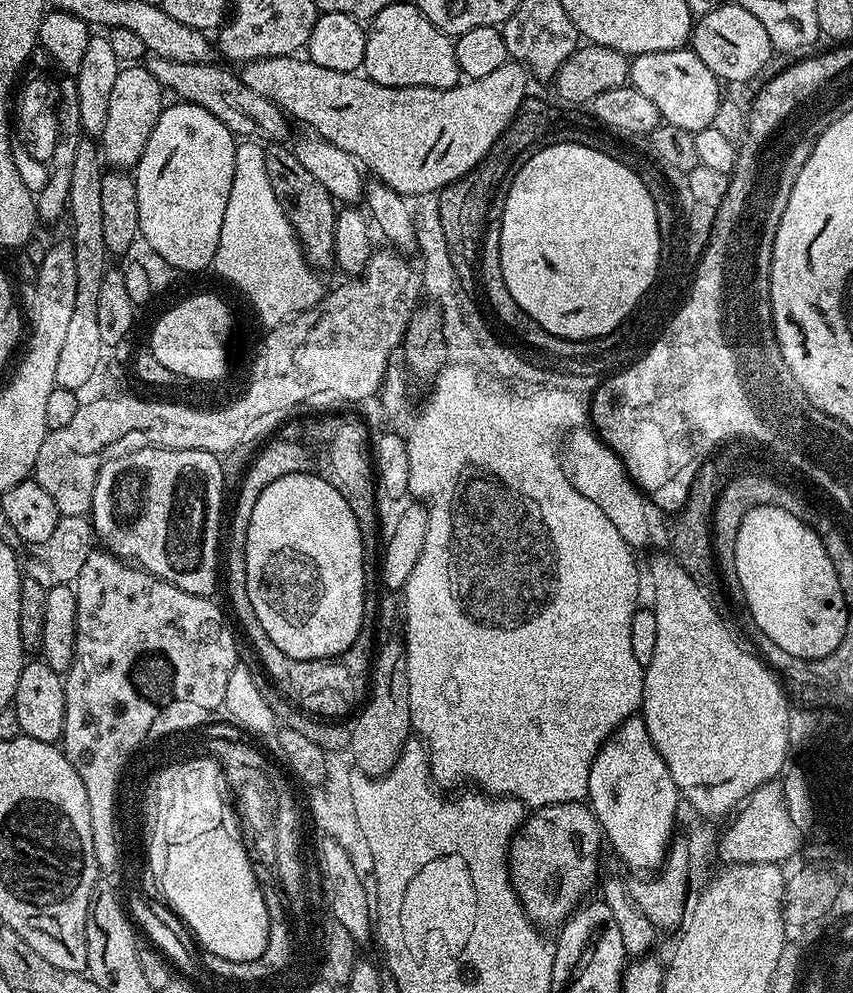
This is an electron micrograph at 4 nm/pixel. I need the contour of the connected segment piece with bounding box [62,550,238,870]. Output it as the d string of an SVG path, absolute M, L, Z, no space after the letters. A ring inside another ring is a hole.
M93 550L89 554L88 559L83 563L82 570L79 571L74 581L76 605L78 606L78 614L76 615L76 645L74 646L72 665L66 669L66 675L64 676L66 722L64 723L64 735L62 737L62 751L70 762L70 766L74 766L74 770L78 770L78 778L82 778L82 786L86 786L86 798L90 802L90 818L92 819L92 833L94 834L94 858L102 870L105 867L111 867L115 863L116 858L116 845L111 840L111 831L112 795L113 785L116 784L117 769L120 768L121 761L124 761L127 751L136 751L134 748L136 741L144 741L144 733L149 731L148 724L151 724L152 720L152 708L146 702L134 698L134 692L128 686L128 682L168 682L164 686L168 690L168 694L175 698L176 690L174 688L178 686L178 692L182 694L182 700L187 701L192 710L198 710L198 708L223 709L224 699L226 698L226 681L230 678L230 670L234 670L236 665L238 645L236 646L236 636L232 633L232 628L228 625L228 620L224 617L223 610L218 605L212 604L216 602L213 602L209 597L186 594L186 590L178 590L178 586L174 586L154 574L145 572L143 568L135 563L121 558L111 551L100 551L104 552Z

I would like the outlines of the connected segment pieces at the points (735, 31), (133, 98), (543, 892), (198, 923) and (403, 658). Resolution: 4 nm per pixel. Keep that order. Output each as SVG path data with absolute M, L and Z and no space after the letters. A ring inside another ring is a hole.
M721 2L710 14L699 17L695 21L690 37L690 47L693 52L710 66L717 80L732 84L744 84L752 80L768 64L768 59L774 56L770 42L770 34L766 34L762 22L750 14L742 6L734 2Z
M124 66L119 69L114 90L110 93L109 106L106 109L105 126L98 135L103 159L113 169L135 169L137 162L142 158L142 150L146 150L146 142L162 111L160 94L162 94L162 87L146 67Z
M579 800L535 809L525 819L519 833L512 837L510 871L533 924L555 929L580 907L596 884L600 844L602 848L596 815L587 803Z
M235 835L204 836L204 840L200 840L200 844L192 844L192 848L176 848L176 852L166 852L160 884L164 887L163 899L173 912L184 919L189 930L196 935L197 944L221 952L222 958L246 962L251 957L262 955L267 946L268 911L261 881L256 881L252 860L238 840Z
M396 638L377 649L370 673L369 698L357 713L356 722L351 725L351 740L348 752L364 776L385 776L393 769L406 741L411 737L409 666L407 648Z

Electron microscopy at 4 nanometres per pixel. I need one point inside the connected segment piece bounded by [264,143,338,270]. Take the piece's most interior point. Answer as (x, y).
(309, 207)

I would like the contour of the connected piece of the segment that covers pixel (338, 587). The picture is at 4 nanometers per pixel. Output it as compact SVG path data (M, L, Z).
M310 472L286 474L258 494L246 534L246 586L262 630L282 654L295 660L327 662L341 656L364 625L364 550L350 506L330 482Z

